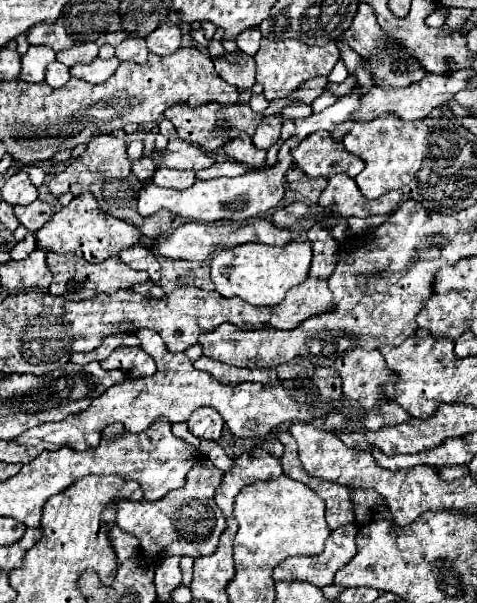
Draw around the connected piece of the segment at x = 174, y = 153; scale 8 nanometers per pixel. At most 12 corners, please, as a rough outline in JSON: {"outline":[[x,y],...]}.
{"outline":[[171,139],[163,151],[151,151],[157,167],[205,169],[215,161],[199,147]]}

